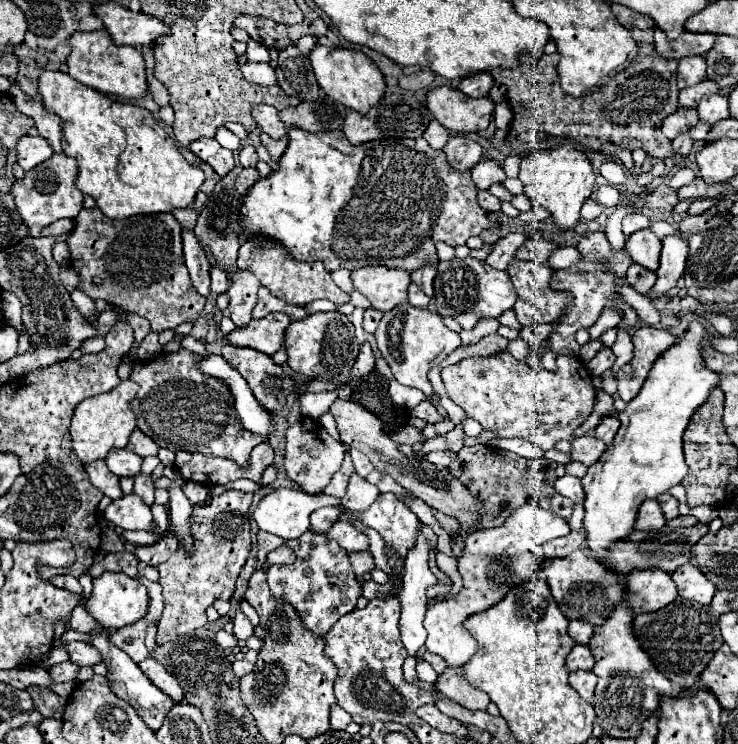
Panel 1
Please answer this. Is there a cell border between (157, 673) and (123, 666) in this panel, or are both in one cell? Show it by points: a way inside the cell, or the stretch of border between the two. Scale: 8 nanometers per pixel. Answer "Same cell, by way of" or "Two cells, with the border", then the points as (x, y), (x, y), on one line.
Two cells, with the border (138, 662), (138, 666), (152, 681), (152, 684), (160, 688), (175, 703)

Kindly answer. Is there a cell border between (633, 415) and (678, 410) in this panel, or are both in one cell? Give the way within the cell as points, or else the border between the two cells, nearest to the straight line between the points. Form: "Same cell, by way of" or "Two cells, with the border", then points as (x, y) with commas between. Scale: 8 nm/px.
Same cell, by way of (655, 410)

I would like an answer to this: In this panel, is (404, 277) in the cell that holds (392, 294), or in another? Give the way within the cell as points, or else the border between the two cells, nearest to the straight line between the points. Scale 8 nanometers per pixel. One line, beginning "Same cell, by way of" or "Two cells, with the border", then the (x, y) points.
Same cell, by way of (397, 285)

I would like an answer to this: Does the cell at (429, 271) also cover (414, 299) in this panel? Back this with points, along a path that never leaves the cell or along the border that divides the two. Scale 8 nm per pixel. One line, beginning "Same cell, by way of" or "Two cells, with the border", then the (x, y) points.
Two cells, with the border (411, 283), (414, 283), (416, 284), (416, 286), (419, 286), (424, 291), (424, 294), (426, 294), (426, 296), (429, 296), (432, 299)

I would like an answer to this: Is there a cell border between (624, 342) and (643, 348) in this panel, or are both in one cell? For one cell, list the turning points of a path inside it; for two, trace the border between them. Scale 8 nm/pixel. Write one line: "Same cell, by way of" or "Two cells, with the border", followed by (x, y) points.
Two cells, with the border (617, 381), (618, 372), (626, 364), (629, 364), (633, 358), (633, 342), (631, 337), (632, 332)

